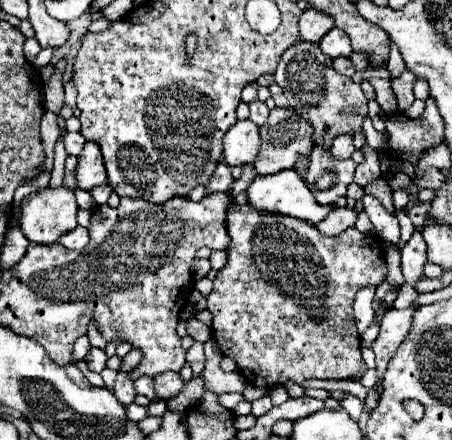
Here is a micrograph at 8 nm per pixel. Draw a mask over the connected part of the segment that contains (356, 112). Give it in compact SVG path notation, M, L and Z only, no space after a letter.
M299 40L281 56L275 70L275 84L283 88L289 106L315 128L315 142L329 146L339 134L355 134L367 116L367 98L359 84L333 70L331 58L313 42Z

